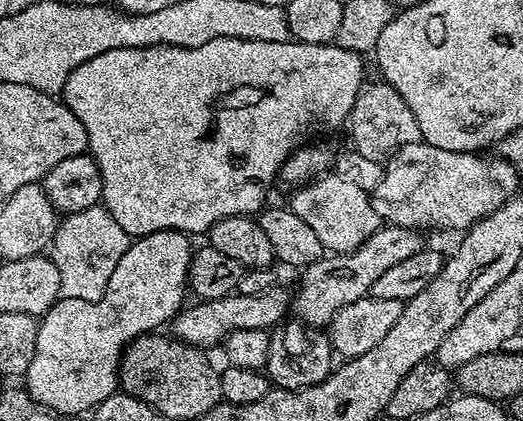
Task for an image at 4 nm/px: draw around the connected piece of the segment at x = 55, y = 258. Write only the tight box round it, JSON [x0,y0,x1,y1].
[49,206,131,302]

